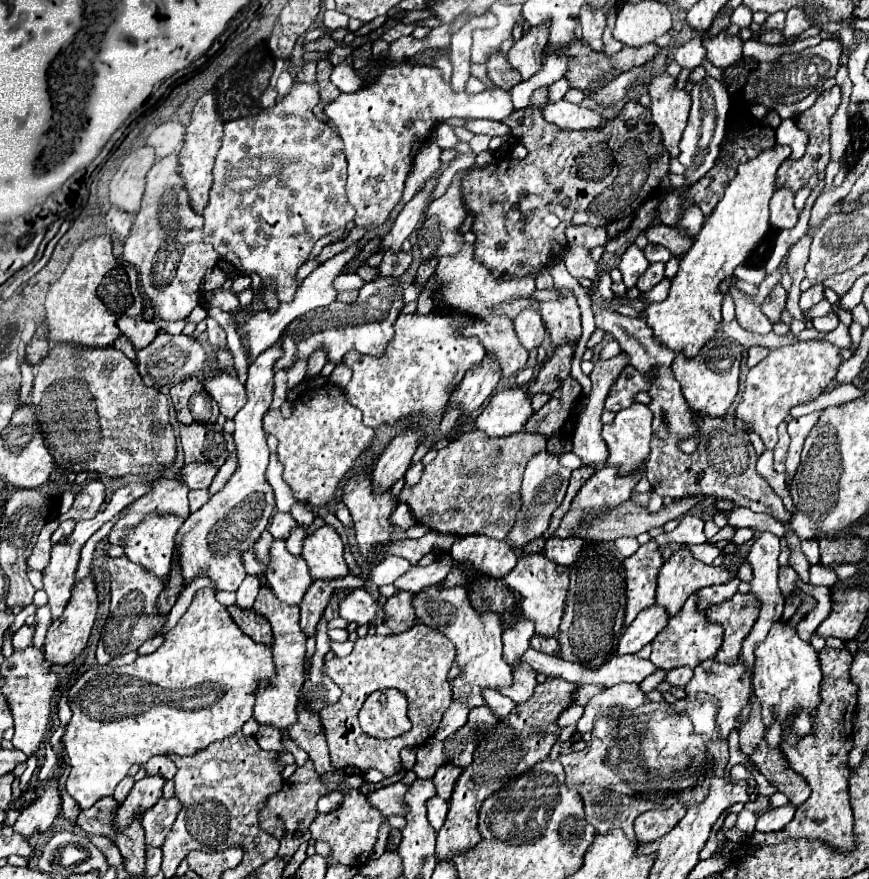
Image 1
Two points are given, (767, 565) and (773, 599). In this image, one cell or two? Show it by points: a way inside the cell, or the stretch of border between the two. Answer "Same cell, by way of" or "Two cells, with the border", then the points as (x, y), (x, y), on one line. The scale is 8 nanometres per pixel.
Same cell, by way of (768, 584)

